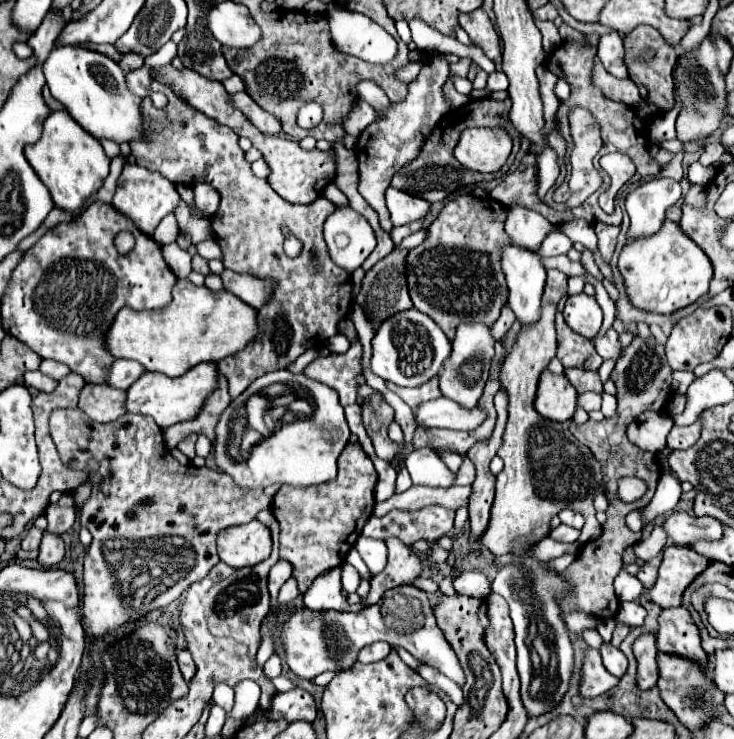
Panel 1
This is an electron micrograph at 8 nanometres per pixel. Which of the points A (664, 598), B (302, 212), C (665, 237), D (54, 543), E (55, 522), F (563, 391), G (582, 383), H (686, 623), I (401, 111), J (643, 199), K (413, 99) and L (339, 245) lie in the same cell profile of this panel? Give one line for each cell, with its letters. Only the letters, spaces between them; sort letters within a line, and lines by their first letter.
A
B
C
D
E
F
G
H
I K
J
L

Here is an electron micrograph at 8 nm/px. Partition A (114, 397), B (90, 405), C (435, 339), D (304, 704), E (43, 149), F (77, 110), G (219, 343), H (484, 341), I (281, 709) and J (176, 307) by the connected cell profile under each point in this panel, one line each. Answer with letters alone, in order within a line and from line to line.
A B
C
D I
E
F
G J
H

